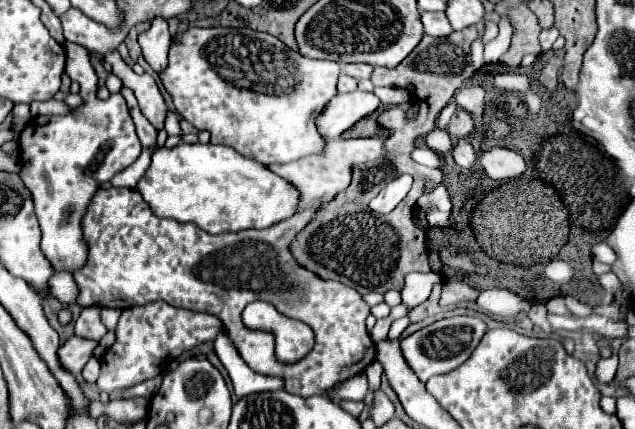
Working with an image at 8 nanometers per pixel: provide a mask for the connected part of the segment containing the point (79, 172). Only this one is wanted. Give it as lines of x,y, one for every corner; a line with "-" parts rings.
65,41
63,47
67,53
67,69
65,71
73,81
77,81
81,85
81,97
85,99
85,103
81,107
77,107
75,113
65,115
65,117
45,115
45,117
33,117
29,121
29,125
19,135
19,149
21,149
19,157
23,163
19,177
33,195
35,215
37,215
39,225
41,225
41,251
43,251
43,255
47,257
47,261
51,263
51,267
55,271
69,271
71,273
71,271
81,269
87,263
89,245
85,243
81,221
83,221
83,215
87,213
91,197
95,195
95,189
99,187
99,183
111,181
113,175
117,175
119,171
123,171
125,167
135,163
135,159
141,155
141,143
139,143
133,119
129,115
127,103
121,97
121,93
115,93
105,101
97,97
99,81
97,81
93,65
89,61
89,51
85,47
69,43
69,41

